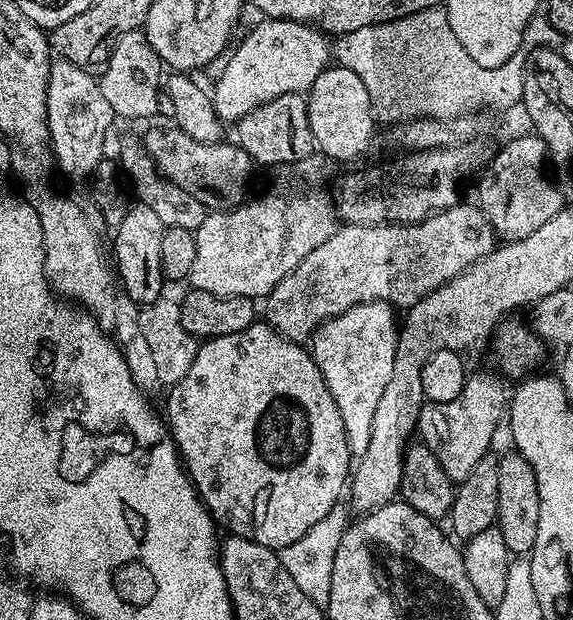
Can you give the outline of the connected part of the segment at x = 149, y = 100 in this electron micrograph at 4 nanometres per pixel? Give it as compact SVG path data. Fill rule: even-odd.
M144 30L123 33L113 46L109 60L103 64L99 75L101 92L107 97L107 105L111 105L114 116L125 119L145 119L157 111L157 86L162 86L163 64L151 49Z

